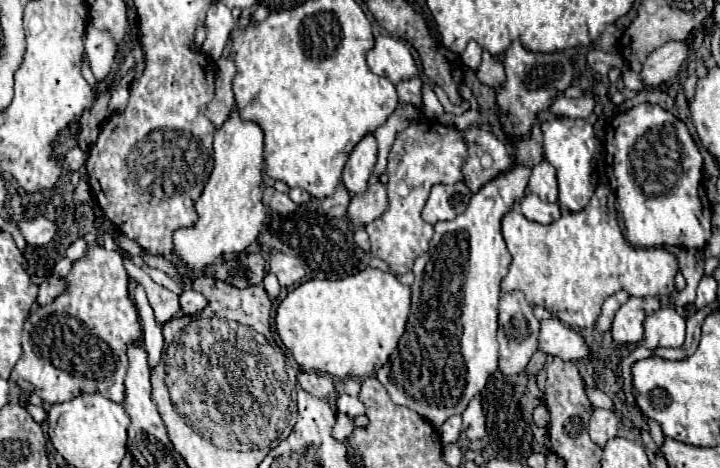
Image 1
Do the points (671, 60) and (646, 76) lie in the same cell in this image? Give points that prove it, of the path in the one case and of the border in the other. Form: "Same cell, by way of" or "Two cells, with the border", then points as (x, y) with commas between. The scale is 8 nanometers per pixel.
Same cell, by way of (658, 70)

